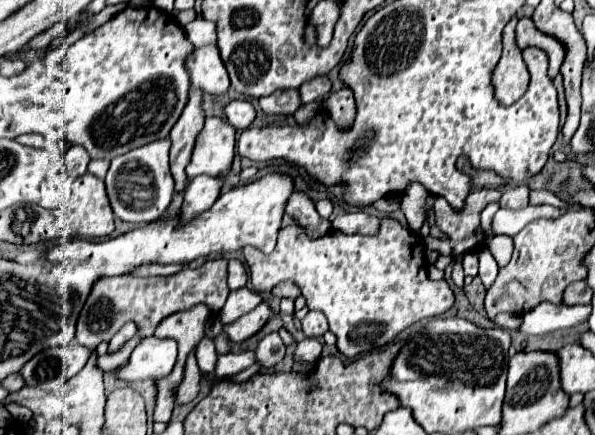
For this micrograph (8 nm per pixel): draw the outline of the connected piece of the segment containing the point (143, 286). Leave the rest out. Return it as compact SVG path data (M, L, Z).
M209 259L197 269L189 269L185 265L179 273L167 275L167 277L145 277L143 279L143 277L127 275L127 281L125 281L125 275L103 277L93 283L91 293L79 313L75 341L93 349L101 341L109 341L113 333L125 321L135 321L143 329L143 335L149 337L153 335L157 323L165 315L171 315L173 311L189 309L197 303L207 303L213 315L219 313L221 307L225 305L227 295L229 295L229 287L227 287L227 261L225 259Z

